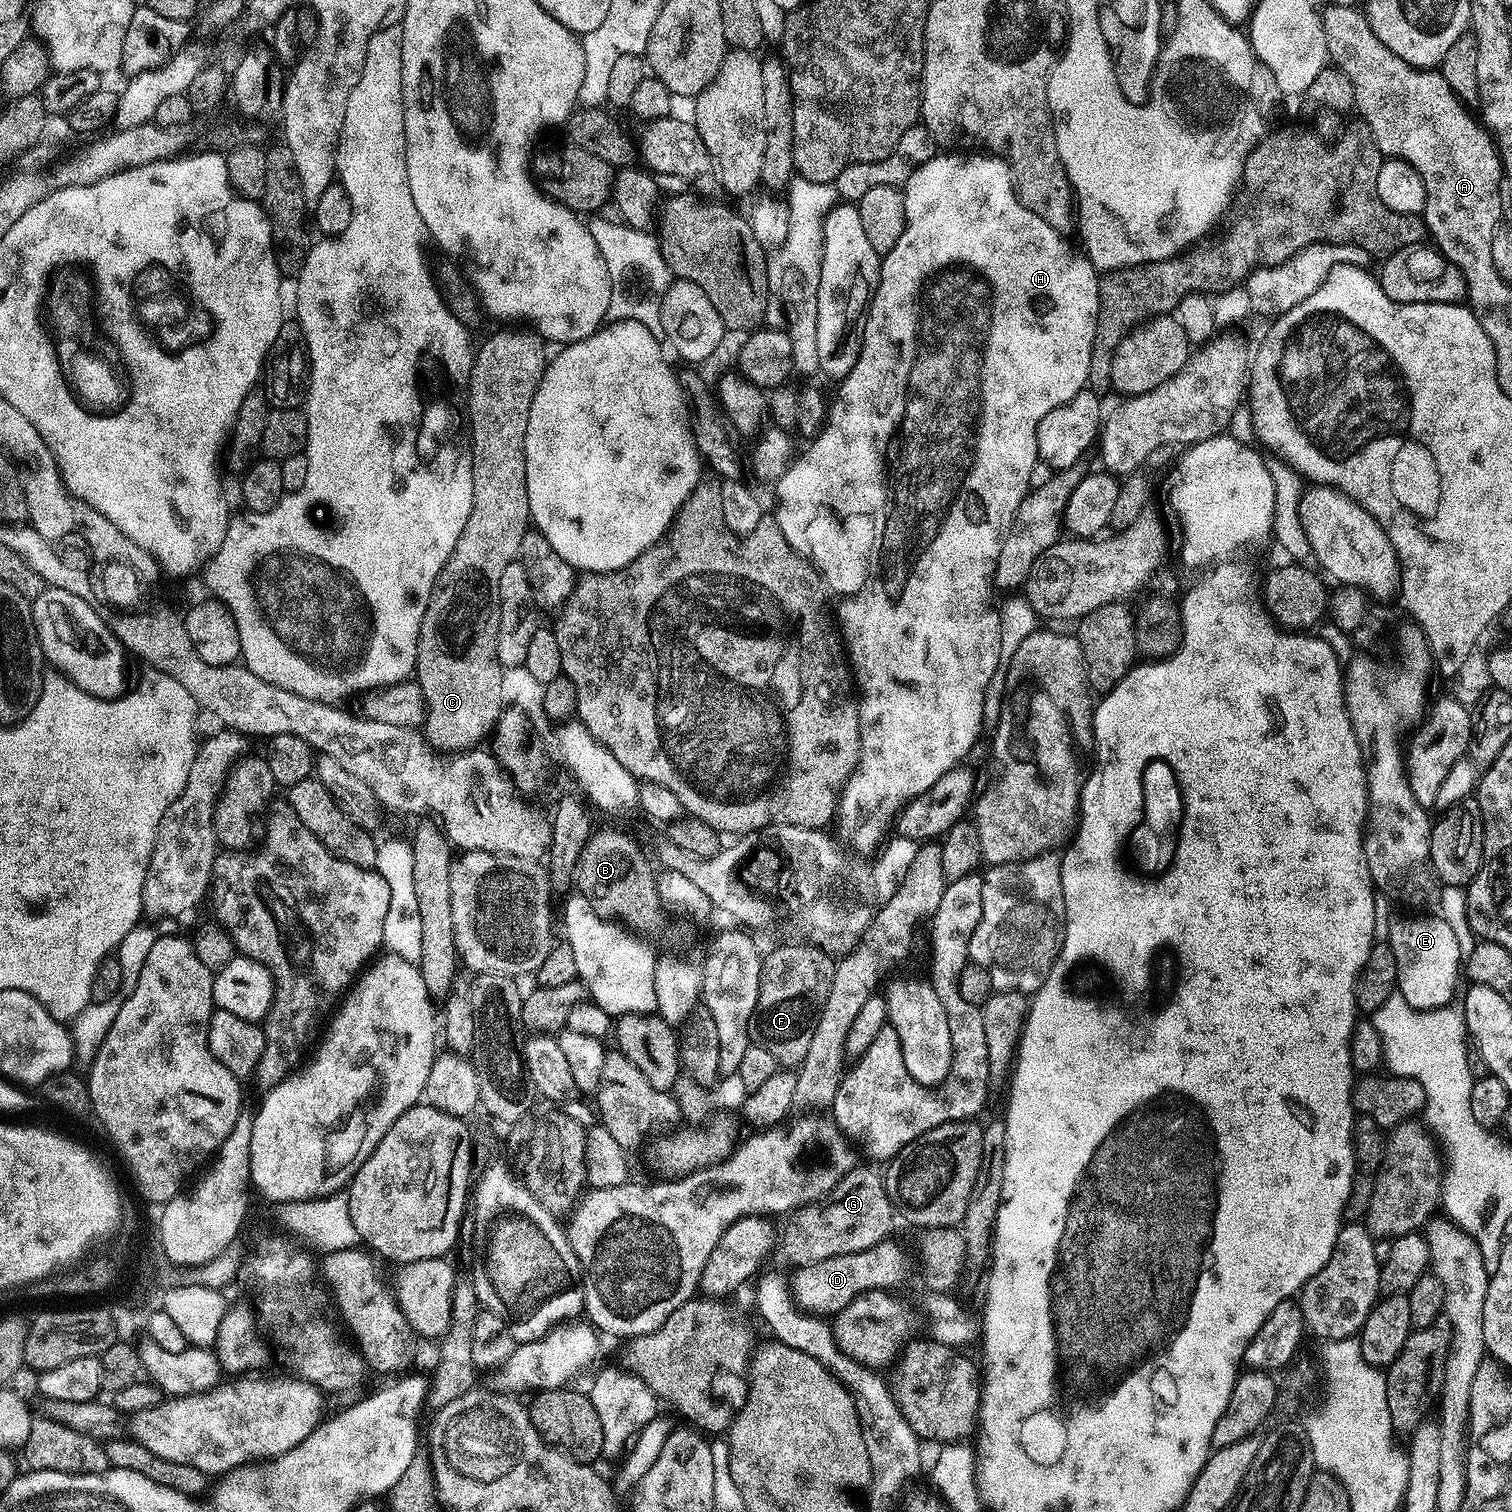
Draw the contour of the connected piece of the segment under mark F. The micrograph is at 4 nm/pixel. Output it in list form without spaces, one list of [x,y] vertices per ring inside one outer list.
[[[784,944],[763,957],[760,965],[758,1002],[752,1015],[751,1043],[765,1047],[780,1066],[799,1066],[806,1058],[806,1049],[822,1006],[830,998],[830,986],[836,973],[836,960],[828,952],[812,944]]]

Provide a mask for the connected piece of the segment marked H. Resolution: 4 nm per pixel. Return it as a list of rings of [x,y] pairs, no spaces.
[[[937,154],[930,162],[926,162],[918,170],[914,170],[914,174],[907,184],[903,185],[902,191],[906,202],[908,225],[902,230],[902,238],[898,238],[898,242],[894,245],[894,250],[886,253],[880,261],[880,280],[874,286],[872,299],[862,321],[858,362],[854,362],[854,370],[850,370],[850,374],[846,374],[846,378],[839,381],[837,388],[840,389],[837,390],[836,397],[833,400],[831,397],[824,426],[809,443],[813,444],[801,456],[799,453],[793,459],[787,470],[781,474],[780,479],[775,481],[774,484],[777,504],[774,518],[778,522],[782,534],[786,534],[788,540],[793,542],[808,540],[807,555],[812,563],[816,565],[816,570],[820,574],[821,581],[826,585],[831,599],[832,596],[836,599],[834,616],[838,621],[838,631],[846,649],[847,659],[850,661],[851,671],[854,673],[855,687],[858,689],[859,695],[860,692],[864,695],[862,698],[859,697],[858,700],[860,710],[860,761],[856,764],[856,769],[852,771],[852,775],[844,783],[844,789],[840,791],[840,798],[834,817],[834,828],[840,831],[841,837],[839,836],[839,839],[853,853],[859,854],[864,858],[871,857],[885,843],[886,837],[893,827],[894,818],[900,815],[901,808],[910,803],[918,794],[930,790],[930,786],[934,786],[934,782],[938,782],[938,778],[942,778],[942,774],[946,774],[952,768],[957,767],[963,761],[960,759],[975,746],[976,739],[979,738],[980,734],[982,735],[984,691],[998,666],[999,650],[1001,649],[998,608],[995,603],[992,605],[998,550],[1004,541],[1004,532],[1010,526],[1018,506],[1024,501],[1024,497],[1028,495],[1030,485],[1033,483],[1032,471],[1035,470],[1036,464],[1038,465],[1040,460],[1038,438],[1036,437],[1038,422],[1042,422],[1042,418],[1046,418],[1046,414],[1050,414],[1050,410],[1054,410],[1054,406],[1062,406],[1062,402],[1070,402],[1070,398],[1074,398],[1074,394],[1078,394],[1087,385],[1088,375],[1090,374],[1090,354],[1094,346],[1094,330],[1098,322],[1098,302],[1100,301],[1098,269],[1088,261],[1088,257],[1084,255],[1083,251],[1075,243],[1072,245],[1068,238],[1054,231],[1050,226],[1046,226],[1046,222],[1042,222],[1042,218],[1038,218],[1038,214],[1034,214],[1034,210],[1026,210],[1026,206],[1022,206],[1022,202],[1016,197],[1016,186],[1012,182],[1012,172],[1003,159],[995,154],[983,154],[984,156],[952,155],[956,154]]]

